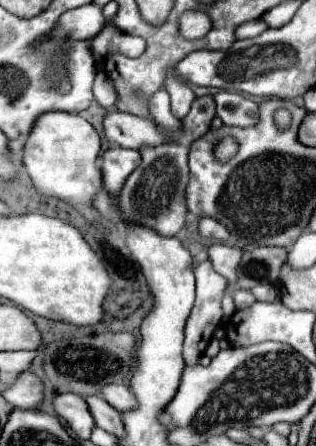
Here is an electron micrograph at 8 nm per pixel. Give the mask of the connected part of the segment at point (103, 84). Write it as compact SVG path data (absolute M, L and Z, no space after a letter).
M98 72L93 85L93 94L95 100L105 106L105 108L113 108L117 100L117 92L110 78L105 72Z

